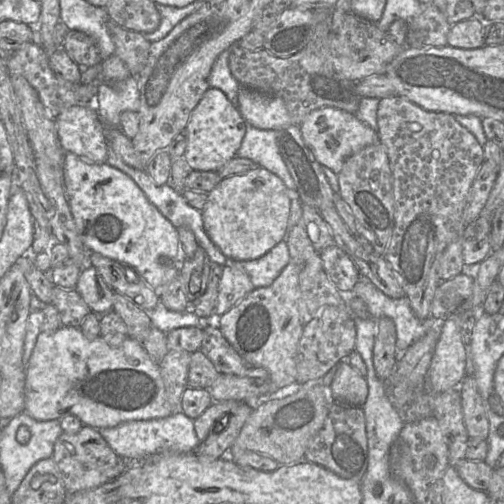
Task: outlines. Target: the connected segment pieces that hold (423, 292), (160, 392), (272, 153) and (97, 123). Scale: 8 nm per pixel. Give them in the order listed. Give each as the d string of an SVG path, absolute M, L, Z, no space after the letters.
M393 96L383 98L379 102L377 111L377 122L378 122L378 137L379 142L385 147L387 152L389 163L393 176L393 195L394 195L394 218L395 224L391 239L384 252L384 259L388 262L392 270L399 277L405 296L410 302L410 306L414 314L420 320L426 320L430 317L430 310L432 300L437 286L440 284L438 276L438 269L440 264L441 256L445 248L454 240L461 238L463 235L462 228L462 215L464 208L467 203L468 195L472 186L472 183L477 175L478 170L485 161L484 158L484 147L479 144L475 136L458 123L452 114L444 112L433 112L427 111L420 106L414 104L410 100L401 96Z
M60 326L55 331L41 331L39 333L26 367L24 412L32 418L40 421L61 419L67 415L73 415L78 417L83 425L90 426L95 429L112 428L127 421L160 419L173 414L172 406L167 399L165 385L160 372L160 365L152 360L140 342L126 336L119 346L111 346L103 336L98 336L95 339L88 339L82 333L80 327L68 326Z
M247 125L236 156L251 159L255 165L264 167L277 175L290 191L297 191L296 184L280 154L276 130L258 129Z
M76 105L65 109L55 118L57 136L66 153L73 153L91 163L106 162L108 143L106 127L94 105Z

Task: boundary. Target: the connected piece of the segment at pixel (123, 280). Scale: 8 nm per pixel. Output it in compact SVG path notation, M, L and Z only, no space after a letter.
M93 251L90 260L114 292L124 295L141 309L151 311L160 302L159 292L148 285L135 267Z

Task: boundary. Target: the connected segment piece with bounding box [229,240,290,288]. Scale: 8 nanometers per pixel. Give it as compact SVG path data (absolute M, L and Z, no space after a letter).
M282 240L260 258L229 263L239 263L249 275L253 286L260 288L270 286L289 262L288 244L286 240Z

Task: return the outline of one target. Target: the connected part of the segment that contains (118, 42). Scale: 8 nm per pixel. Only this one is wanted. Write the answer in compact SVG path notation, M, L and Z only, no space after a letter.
M110 23L110 36L115 46L114 54L119 57L132 76L137 77L145 67L151 46L142 33L127 30Z

